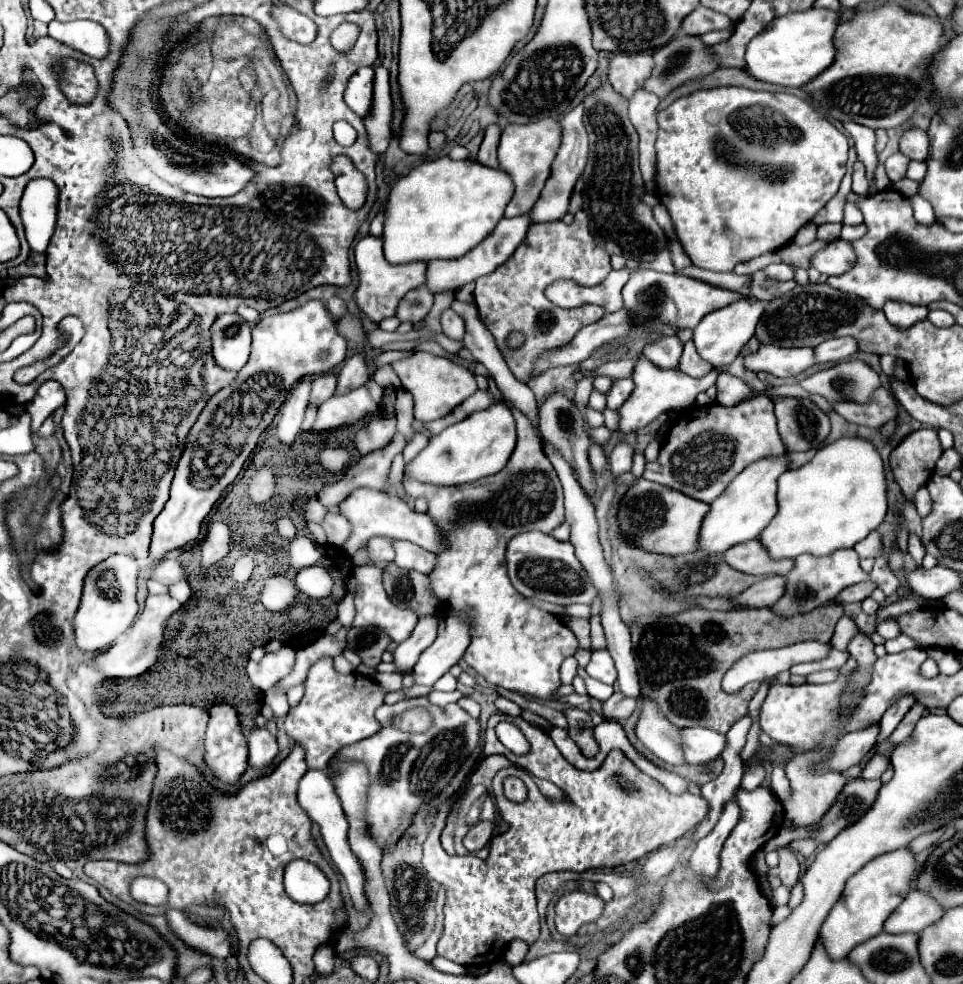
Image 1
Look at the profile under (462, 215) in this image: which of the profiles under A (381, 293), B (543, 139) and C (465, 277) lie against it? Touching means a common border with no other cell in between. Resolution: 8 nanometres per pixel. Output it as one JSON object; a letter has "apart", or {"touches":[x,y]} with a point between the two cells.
{"A":{"touches":[397,263]},"B":{"touches":[513,191]},"C":{"touches":[472,248]}}

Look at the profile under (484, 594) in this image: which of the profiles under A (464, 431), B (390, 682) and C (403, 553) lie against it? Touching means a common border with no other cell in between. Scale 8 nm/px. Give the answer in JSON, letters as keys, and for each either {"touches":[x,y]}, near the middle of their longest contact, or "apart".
{"A":{"touches":[483,477]},"B":"apart","C":{"touches":[436,565]}}

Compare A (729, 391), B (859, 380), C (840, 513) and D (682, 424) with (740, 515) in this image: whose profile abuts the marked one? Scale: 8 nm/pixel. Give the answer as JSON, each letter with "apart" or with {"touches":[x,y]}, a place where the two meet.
{"A":"apart","B":"apart","C":{"touches":[777,502]},"D":{"touches":[743,470]}}

